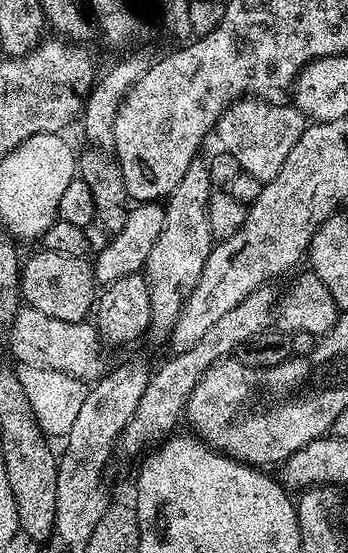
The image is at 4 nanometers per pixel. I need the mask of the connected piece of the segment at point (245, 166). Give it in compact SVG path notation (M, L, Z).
M242 97L232 102L219 118L217 135L222 153L237 159L240 171L249 176L257 176L257 180L268 182L281 172L281 164L289 157L293 144L301 140L304 130L309 125L308 119L294 104L278 106L263 102L260 98Z

